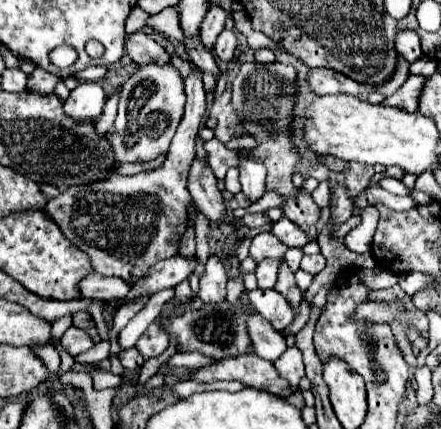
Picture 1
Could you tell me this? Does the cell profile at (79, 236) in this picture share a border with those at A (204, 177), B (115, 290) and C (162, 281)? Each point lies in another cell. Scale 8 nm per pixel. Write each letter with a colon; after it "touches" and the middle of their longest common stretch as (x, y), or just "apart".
A: touches (186, 180)
B: touches (113, 276)
C: touches (153, 265)

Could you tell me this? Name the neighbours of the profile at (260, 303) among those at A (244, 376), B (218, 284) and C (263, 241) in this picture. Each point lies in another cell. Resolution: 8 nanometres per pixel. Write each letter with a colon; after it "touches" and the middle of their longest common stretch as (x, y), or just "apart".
A: apart
B: apart
C: apart

